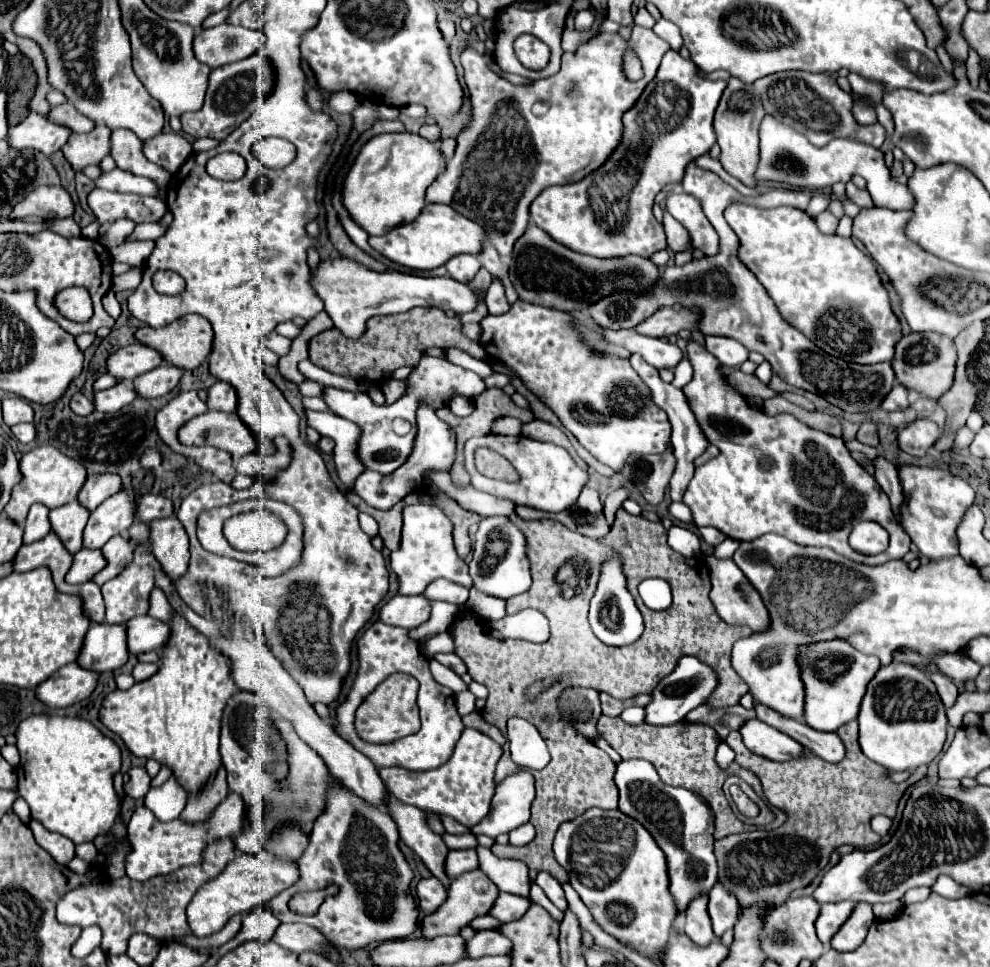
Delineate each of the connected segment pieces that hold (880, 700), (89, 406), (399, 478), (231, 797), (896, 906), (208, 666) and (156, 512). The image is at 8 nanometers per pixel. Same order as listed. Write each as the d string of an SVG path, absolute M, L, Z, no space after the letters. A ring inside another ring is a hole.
M891 662L881 666L867 686L859 710L859 746L863 754L891 772L913 772L921 764L929 764L945 744L947 716L931 678L917 666Z
M75 394L75 396L71 398L71 410L73 410L75 414L79 414L79 416L89 416L89 414L95 412L93 402L87 400L83 394Z
M421 402L417 408L417 440L415 440L415 448L413 454L409 456L409 460L397 468L397 472L391 472L389 476L381 476L379 472L373 470L365 470L357 482L355 482L355 494L361 496L369 506L379 508L379 510L389 510L393 508L399 500L403 500L409 492L419 490L423 484L423 478L429 472L451 472L451 466L455 462L455 432L449 428L449 424L445 424L443 420L437 418L435 408Z
M229 790L227 798L213 808L207 820L195 822L195 824L183 822L179 818L171 822L161 822L147 806L139 806L129 820L127 830L129 830L127 840L131 846L131 852L125 856L125 872L131 880L145 882L157 874L169 874L183 866L201 864L203 852L209 844L223 838L233 840L237 834L241 834L245 830L245 802L237 792Z
M891 902L891 904L875 904L873 906L873 912L875 912L875 918L877 920L891 920L891 918L895 918L895 914L899 914L899 910L901 910L903 906L901 906L901 902Z
M175 612L169 624L171 638L163 648L159 672L125 692L115 690L107 694L99 720L121 736L135 756L155 758L171 766L179 782L191 790L191 782L207 782L221 766L221 710L227 698L239 688L231 680L229 660L209 646L207 636L191 628L179 612Z
M143 494L137 498L135 516L141 522L151 522L157 518L169 518L173 514L173 502L165 496L157 494Z

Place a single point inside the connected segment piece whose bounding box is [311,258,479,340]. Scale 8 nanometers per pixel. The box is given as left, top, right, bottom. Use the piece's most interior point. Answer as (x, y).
(352, 293)

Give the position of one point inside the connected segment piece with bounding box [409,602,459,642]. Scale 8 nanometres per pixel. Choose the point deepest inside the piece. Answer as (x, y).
(442, 616)

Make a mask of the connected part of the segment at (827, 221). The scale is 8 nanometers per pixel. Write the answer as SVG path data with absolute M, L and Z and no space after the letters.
M823 212L823 214L815 216L815 224L819 226L819 230L821 230L823 234L835 234L835 228L837 228L839 220L837 220L831 212Z

